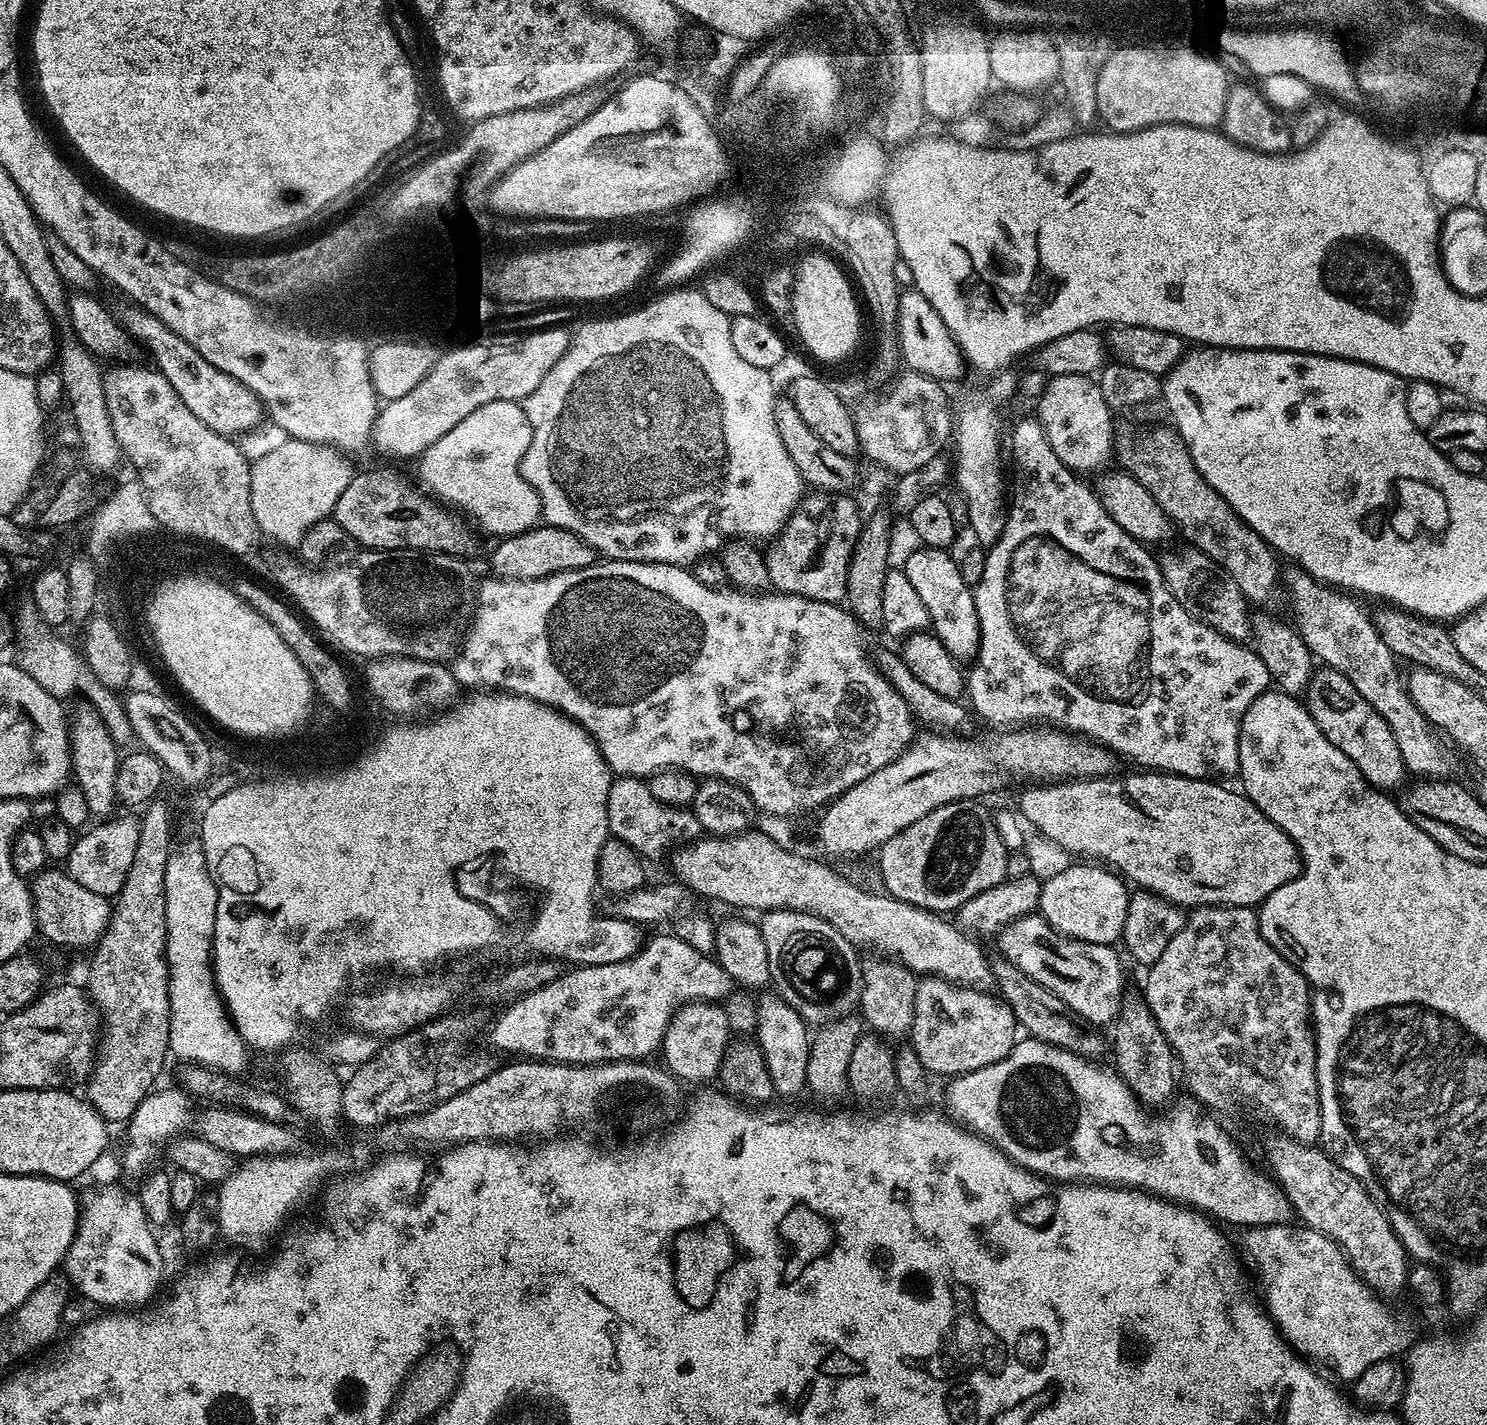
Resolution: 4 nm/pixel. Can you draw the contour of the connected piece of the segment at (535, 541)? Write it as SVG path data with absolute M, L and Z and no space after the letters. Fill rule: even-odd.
M537 526L522 534L505 536L488 556L488 568L493 577L501 580L537 580L555 572L585 568L597 563L598 554L588 544L583 544L570 530Z

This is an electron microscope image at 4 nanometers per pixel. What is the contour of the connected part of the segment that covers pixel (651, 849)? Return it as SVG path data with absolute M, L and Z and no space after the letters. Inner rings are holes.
M616 776L608 795L608 830L611 839L626 842L645 861L660 860L673 850L701 839L702 829L691 807L666 806L654 798L647 779Z

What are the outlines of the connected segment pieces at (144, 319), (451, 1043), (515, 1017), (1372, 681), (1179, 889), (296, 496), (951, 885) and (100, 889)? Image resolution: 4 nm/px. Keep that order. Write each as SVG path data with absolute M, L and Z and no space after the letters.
M127 306L118 312L118 321L133 341L141 340L148 347L148 352L152 355L151 363L163 374L166 382L170 382L170 386L174 386L174 390L178 394L178 398L182 398L182 402L186 402L187 408L192 411L200 421L206 422L206 426L210 426L210 430L214 430L220 436L231 437L235 434L243 434L259 425L262 420L262 405L260 399L251 392L246 386L242 386L242 382L238 382L238 378L230 378L230 374L222 374L222 370L218 370L218 366L210 366L210 362L206 362L206 358L202 358L202 354L198 354L198 350L194 350L194 346L190 346L190 342L186 342L186 338L178 338L178 334L174 334L160 321L154 312L147 312L145 308L139 306Z
M441 1015L410 1032L391 1037L379 1045L375 1056L351 1071L352 1076L349 1080L347 1077L342 1086L342 1114L347 1123L360 1128L375 1129L390 1120L419 1116L423 1109L449 1100L454 1094L460 1094L462 1090L474 1086L474 1082L482 1082L482 1078L490 1078L490 1074L494 1074L498 1060L491 1056L493 1053L479 1052L478 1049L471 1048L472 1035L476 1032L475 1018L464 1016L459 1020L458 1017L450 1015Z
M676 935L656 936L649 944L647 941L635 956L608 961L607 964L573 967L556 981L514 1000L493 1022L488 1036L492 1039L493 1049L513 1052L511 1055L516 1058L577 1066L613 1060L643 1061L651 1057L648 1055L655 1048L657 1051L663 1045L666 1026L677 1008L690 1004L693 1000L723 1002L733 989L730 974L726 974L726 970L722 970L720 963L711 955L699 953Z
M1288 567L1283 569L1282 584L1285 589L1288 587L1288 600L1296 611L1294 627L1313 657L1321 665L1345 675L1354 689L1386 720L1409 773L1418 772L1416 774L1422 778L1451 777L1453 749L1412 701L1402 672L1400 676L1396 669L1397 657L1393 656L1390 646L1382 642L1373 617L1369 613L1367 616L1363 606L1355 604L1349 593L1321 584L1305 568Z
M1132 770L1136 772L1132 772L1129 776L1120 776L1121 774L1113 774L1111 776L1093 776L1091 778L1064 778L1059 782L1040 782L1035 786L1028 787L1036 787L1036 788L1028 788L1024 793L1020 796L1020 806L1018 805L1018 812L1021 817L1027 823L1032 823L1034 827L1037 828L1038 831L1041 832L1042 835L1045 836L1046 839L1049 840L1052 844L1057 844L1058 847L1061 848L1064 852L1073 852L1074 857L1076 858L1087 858L1092 862L1099 862L1101 865L1107 866L1109 869L1115 870L1125 881L1131 882L1133 884L1136 883L1135 887L1137 889L1153 892L1154 894L1158 894L1162 898L1166 898L1172 904L1178 904L1183 906L1185 909L1191 910L1194 908L1202 908L1206 904L1229 904L1230 906L1234 906L1235 908L1252 908L1253 906L1259 906L1264 903L1264 900L1270 895L1274 890L1278 890L1278 886L1282 886L1286 882L1290 882L1294 877L1299 876L1300 869L1302 867L1302 861L1300 858L1300 851L1297 850L1295 842L1291 840L1289 836L1279 828L1277 824L1274 822L1270 822L1270 818L1266 818L1266 814L1262 814L1262 810L1258 810L1258 806L1254 806L1254 802L1252 799L1246 795L1244 795L1243 791L1237 790L1236 792L1232 788L1223 788L1223 783L1217 782L1215 779L1211 780L1195 780L1194 778L1190 778L1189 776L1174 776L1166 772L1162 772L1159 770Z
M288 438L273 452L251 463L251 510L257 529L286 546L297 547L306 530L320 520L327 519L336 508L338 498L349 486L354 467L343 453L322 444L307 443L304 440Z
M976 800L943 804L887 840L878 850L883 891L927 912L952 914L974 894L1004 881L1010 852L998 836L993 813L980 804Z
M135 815L119 816L97 823L97 828L89 827L81 831L73 839L72 848L66 859L67 874L74 878L74 882L86 886L86 890L91 890L94 894L109 898L119 894L126 882L126 874L130 874L130 862L134 858L140 833L140 822Z

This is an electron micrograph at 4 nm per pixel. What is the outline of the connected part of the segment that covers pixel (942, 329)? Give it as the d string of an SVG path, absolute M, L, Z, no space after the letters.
M904 290L899 293L897 316L894 321L898 356L904 359L904 368L928 376L931 380L949 382L960 376L960 371L966 368L966 361L960 348L948 330L942 318L938 318L938 310L926 302L923 291Z

